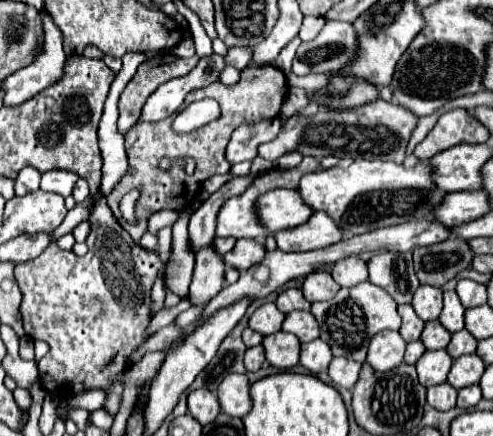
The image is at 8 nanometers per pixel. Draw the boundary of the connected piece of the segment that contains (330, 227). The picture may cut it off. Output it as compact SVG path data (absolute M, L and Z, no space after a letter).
M314 212L308 224L272 234L282 252L308 252L326 248L340 240L340 228L326 212Z

